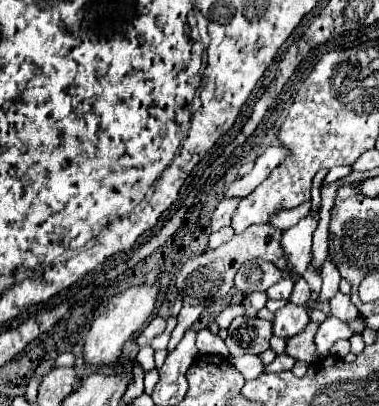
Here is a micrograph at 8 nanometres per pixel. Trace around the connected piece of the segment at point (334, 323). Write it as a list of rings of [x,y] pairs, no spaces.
[[[328,318],[322,322],[318,334],[316,334],[316,346],[318,346],[318,354],[328,356],[332,344],[340,338],[350,340],[354,336],[354,330],[350,328],[348,322],[342,322],[338,318]]]

